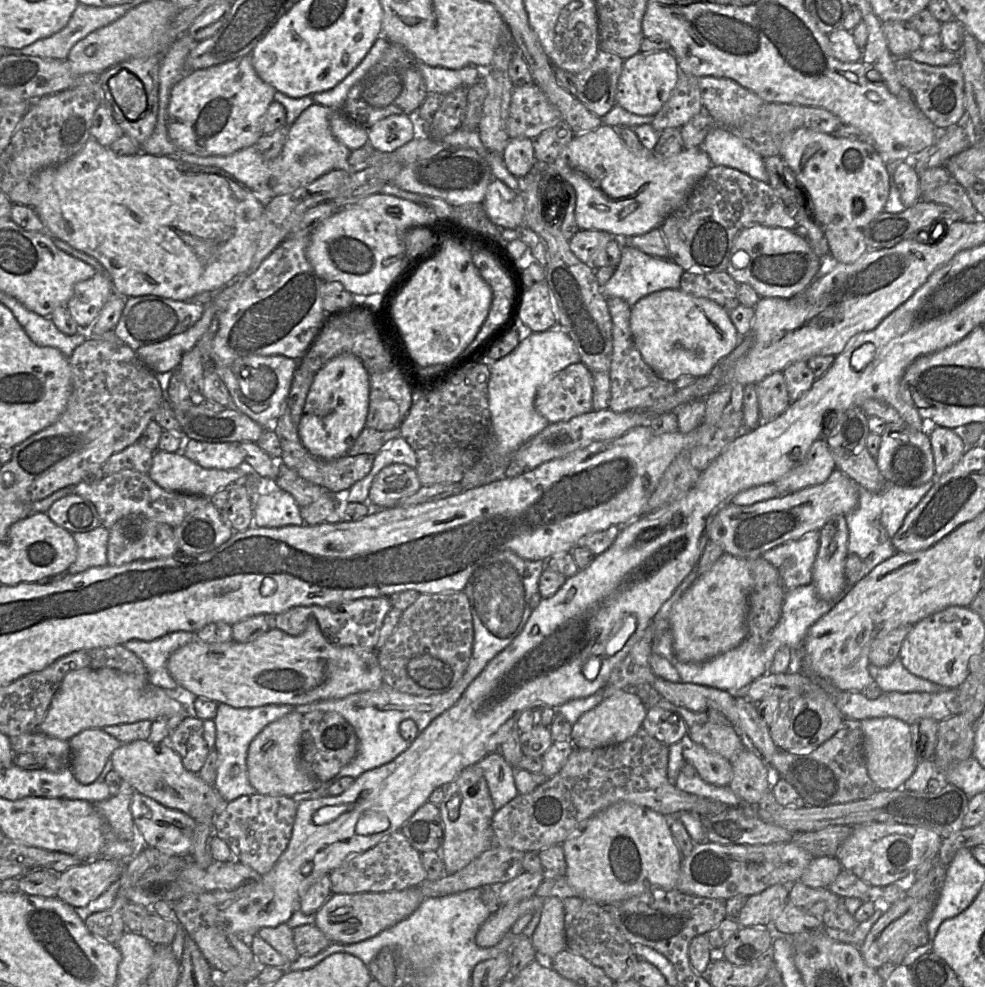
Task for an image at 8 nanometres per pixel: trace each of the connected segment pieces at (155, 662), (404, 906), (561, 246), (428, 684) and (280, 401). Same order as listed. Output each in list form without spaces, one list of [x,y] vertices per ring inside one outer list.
[[[176,631],[152,641],[130,640],[123,646],[143,661],[149,683],[179,692],[178,683],[168,672],[167,662],[173,652],[194,639],[195,632]]]
[[[419,886],[402,891],[332,894],[315,913],[314,925],[332,943],[354,944],[368,940],[412,914],[425,900]]]
[[[535,160],[531,171],[519,180],[519,194],[524,199],[524,227],[535,233],[547,251],[545,281],[554,295],[554,304],[559,310],[559,322],[564,331],[574,342],[580,361],[592,372],[609,372],[612,354],[612,320],[607,306],[607,298],[601,293],[601,287],[595,277],[595,269],[581,262],[571,251],[558,228],[547,225],[541,215],[539,184],[540,165],[548,165]]]
[[[464,591],[421,593],[417,600],[403,611],[394,632],[377,652],[384,684],[394,690],[418,696],[445,693],[452,689],[464,675],[472,656],[473,641],[472,613]]]
[[[252,355],[237,359],[226,367],[211,368],[225,383],[231,398],[232,407],[249,416],[263,426],[270,427],[283,414],[298,360],[282,355]]]

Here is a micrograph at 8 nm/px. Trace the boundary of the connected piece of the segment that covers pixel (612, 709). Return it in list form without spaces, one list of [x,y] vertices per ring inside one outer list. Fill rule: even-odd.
[[[625,689],[608,696],[596,707],[584,713],[573,725],[571,741],[574,747],[594,749],[621,743],[642,728],[649,707],[632,689]]]

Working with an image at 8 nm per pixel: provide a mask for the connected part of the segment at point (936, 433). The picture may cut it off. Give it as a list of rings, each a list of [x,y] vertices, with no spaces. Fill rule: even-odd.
[[[928,426],[932,445],[935,476],[939,478],[949,472],[961,459],[968,445],[957,431],[943,426]]]

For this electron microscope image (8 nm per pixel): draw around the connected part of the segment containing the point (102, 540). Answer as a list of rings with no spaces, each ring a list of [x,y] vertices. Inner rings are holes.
[[[98,526],[88,532],[72,533],[77,545],[75,561],[68,567],[68,574],[77,574],[91,567],[103,567],[107,562],[109,530]]]

